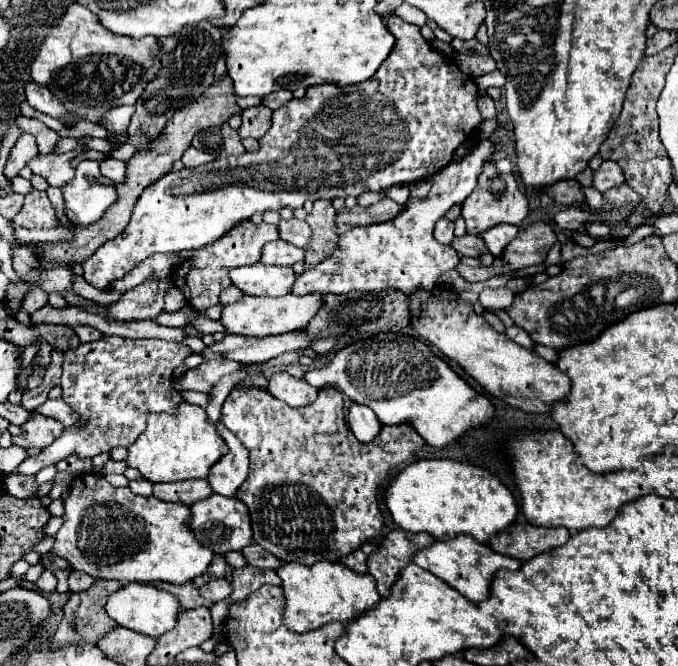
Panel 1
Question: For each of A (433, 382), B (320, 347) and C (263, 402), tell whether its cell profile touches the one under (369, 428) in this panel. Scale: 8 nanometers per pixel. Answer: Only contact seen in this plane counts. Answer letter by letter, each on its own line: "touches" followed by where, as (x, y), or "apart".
A: touches (371, 410)
B: apart
C: touches (356, 437)

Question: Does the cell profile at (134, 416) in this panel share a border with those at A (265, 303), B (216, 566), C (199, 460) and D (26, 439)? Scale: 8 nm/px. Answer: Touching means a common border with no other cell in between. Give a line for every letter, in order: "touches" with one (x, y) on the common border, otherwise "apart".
A: apart
B: apart
C: touches (147, 417)
D: touches (54, 440)

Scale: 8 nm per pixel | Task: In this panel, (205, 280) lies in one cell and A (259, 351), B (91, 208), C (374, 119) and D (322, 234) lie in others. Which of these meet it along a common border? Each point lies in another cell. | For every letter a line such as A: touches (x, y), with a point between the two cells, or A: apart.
A: apart
B: apart
C: touches (223, 235)
D: apart

